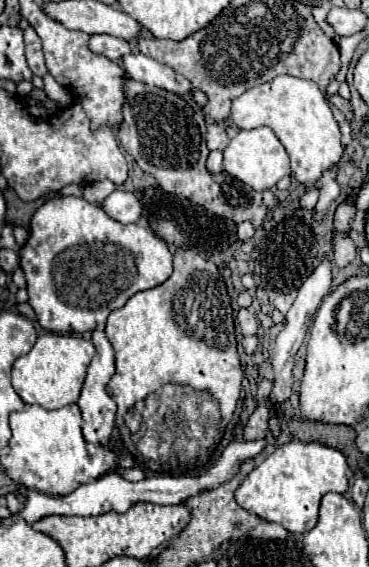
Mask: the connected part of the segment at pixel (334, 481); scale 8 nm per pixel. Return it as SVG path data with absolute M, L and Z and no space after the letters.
M293 439L267 455L237 487L237 503L265 521L283 525L291 533L307 533L317 523L319 501L325 493L347 491L347 461L341 451L319 443L301 443Z

